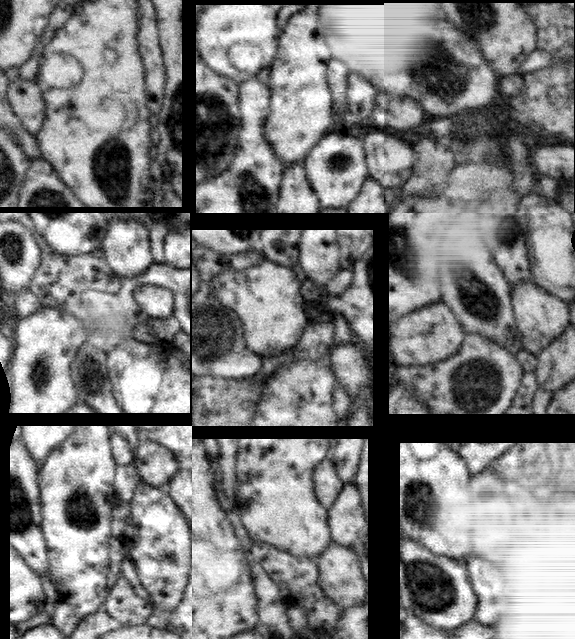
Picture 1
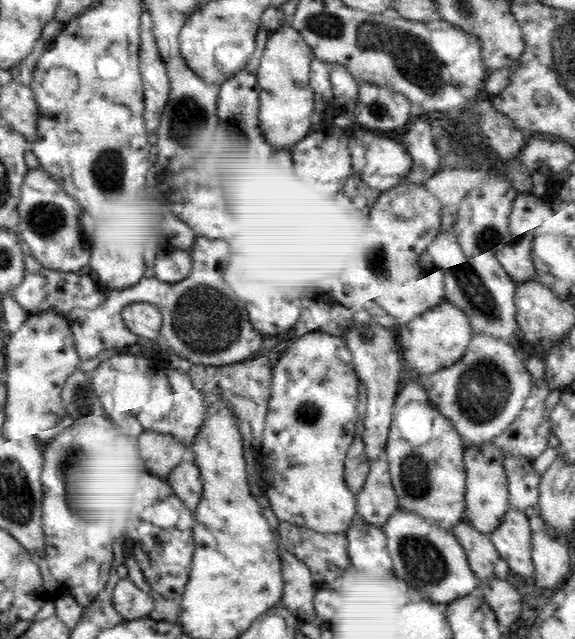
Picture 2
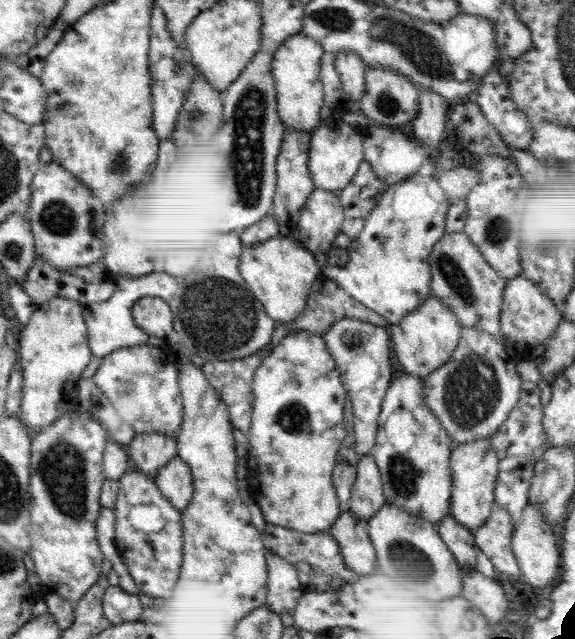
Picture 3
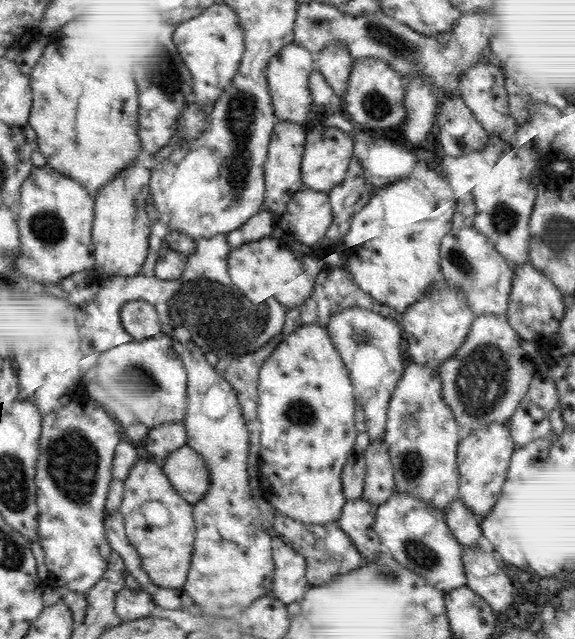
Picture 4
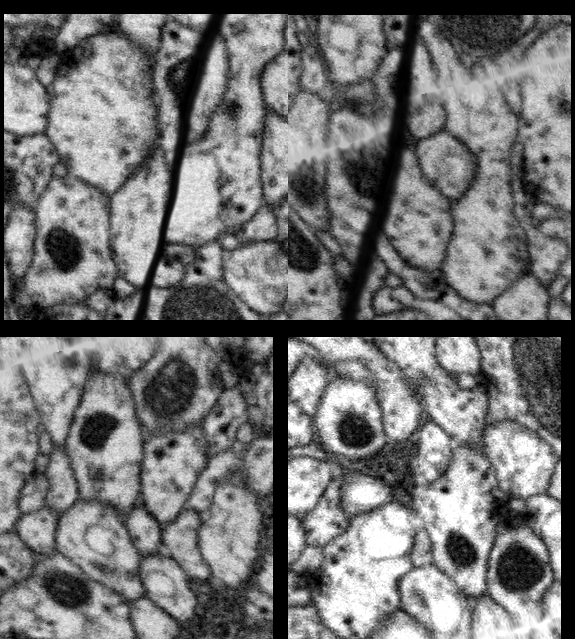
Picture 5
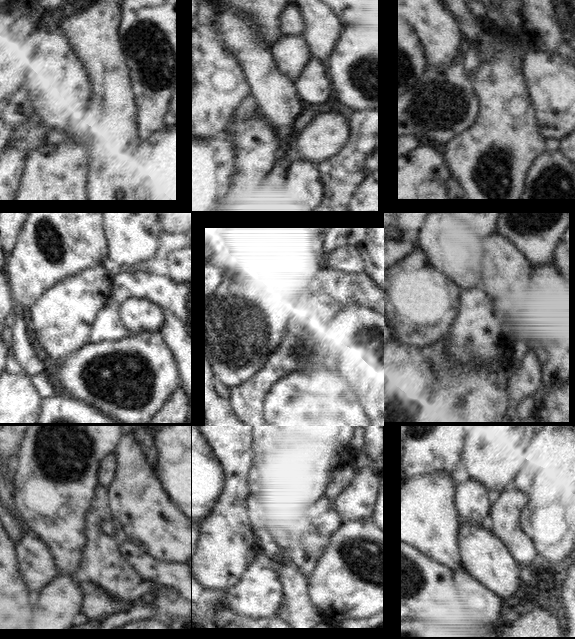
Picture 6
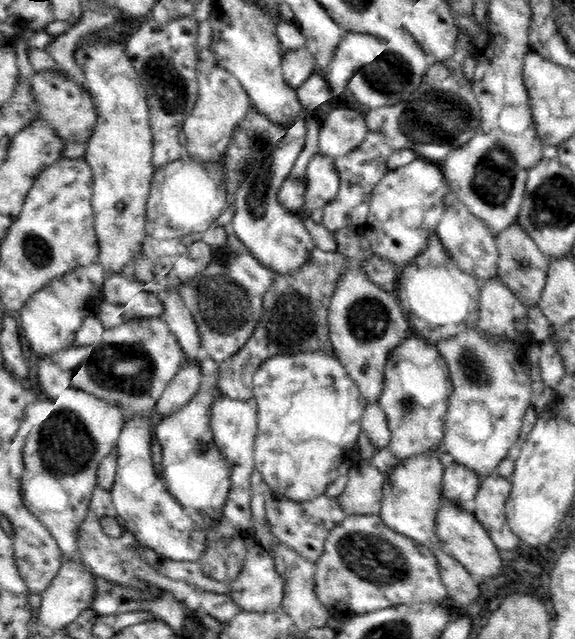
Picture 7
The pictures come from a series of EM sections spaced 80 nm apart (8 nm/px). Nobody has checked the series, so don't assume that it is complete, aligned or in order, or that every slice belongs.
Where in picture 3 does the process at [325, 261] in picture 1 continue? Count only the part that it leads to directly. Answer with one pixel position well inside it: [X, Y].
[319, 223]

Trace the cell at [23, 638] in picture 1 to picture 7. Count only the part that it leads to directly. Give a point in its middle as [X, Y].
[73, 590]

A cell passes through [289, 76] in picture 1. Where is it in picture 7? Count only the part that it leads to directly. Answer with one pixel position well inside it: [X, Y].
[298, 65]

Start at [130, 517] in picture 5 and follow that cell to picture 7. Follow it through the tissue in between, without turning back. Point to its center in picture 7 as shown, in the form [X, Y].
[460, 484]

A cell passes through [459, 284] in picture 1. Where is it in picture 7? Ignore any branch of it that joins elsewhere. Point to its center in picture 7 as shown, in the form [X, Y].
[471, 243]

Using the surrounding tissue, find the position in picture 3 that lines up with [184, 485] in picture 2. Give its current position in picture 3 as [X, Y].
[172, 489]

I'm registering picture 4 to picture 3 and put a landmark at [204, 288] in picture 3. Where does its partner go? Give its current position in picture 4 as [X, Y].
[194, 293]

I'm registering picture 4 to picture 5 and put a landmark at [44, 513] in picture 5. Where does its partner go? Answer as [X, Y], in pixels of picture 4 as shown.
[363, 497]

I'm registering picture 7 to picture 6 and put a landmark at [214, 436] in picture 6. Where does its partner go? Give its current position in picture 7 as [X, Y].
[216, 436]

